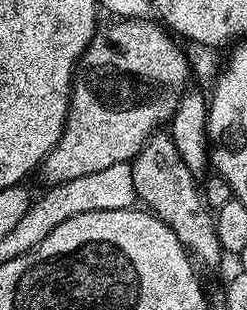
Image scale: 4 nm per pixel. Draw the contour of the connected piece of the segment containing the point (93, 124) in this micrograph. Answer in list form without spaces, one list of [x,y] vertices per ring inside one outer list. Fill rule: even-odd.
[[[113,19],[110,22],[110,25],[102,24],[98,28],[91,43],[85,48],[83,64],[73,75],[73,94],[69,97],[69,114],[65,120],[65,129],[61,133],[59,143],[55,143],[55,147],[45,156],[39,166],[39,173],[49,180],[47,182],[50,186],[67,183],[68,180],[78,179],[81,175],[91,175],[92,172],[106,170],[107,167],[116,164],[132,162],[133,158],[137,156],[137,152],[149,142],[154,133],[158,132],[159,127],[168,126],[169,120],[175,115],[175,107],[179,107],[182,95],[187,92],[188,85],[185,84],[188,83],[189,72],[191,72],[189,58],[186,50],[184,48],[181,50],[177,46],[178,38],[164,24],[153,19]]]

